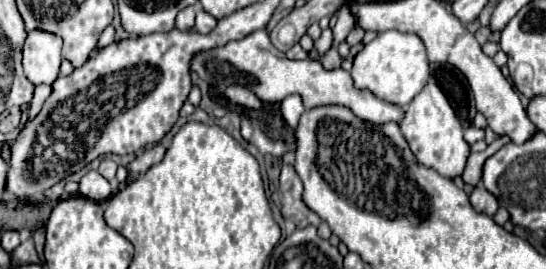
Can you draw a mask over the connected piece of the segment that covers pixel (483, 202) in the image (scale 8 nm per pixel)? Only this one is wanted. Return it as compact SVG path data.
M476 185L476 187L474 187L474 191L472 191L472 195L470 195L470 203L472 203L472 207L474 207L476 211L486 213L486 215L498 211L498 201L496 201L496 197L490 195L490 191L486 191L482 185Z

